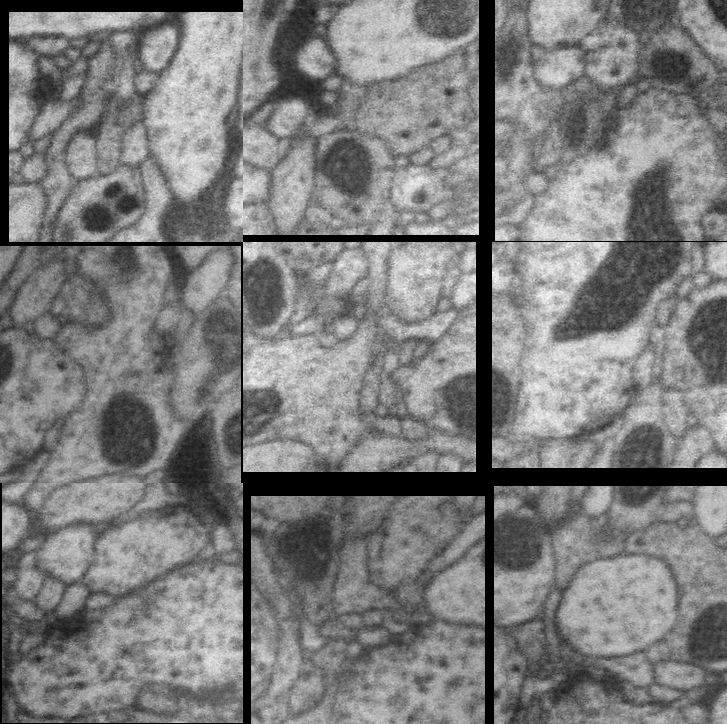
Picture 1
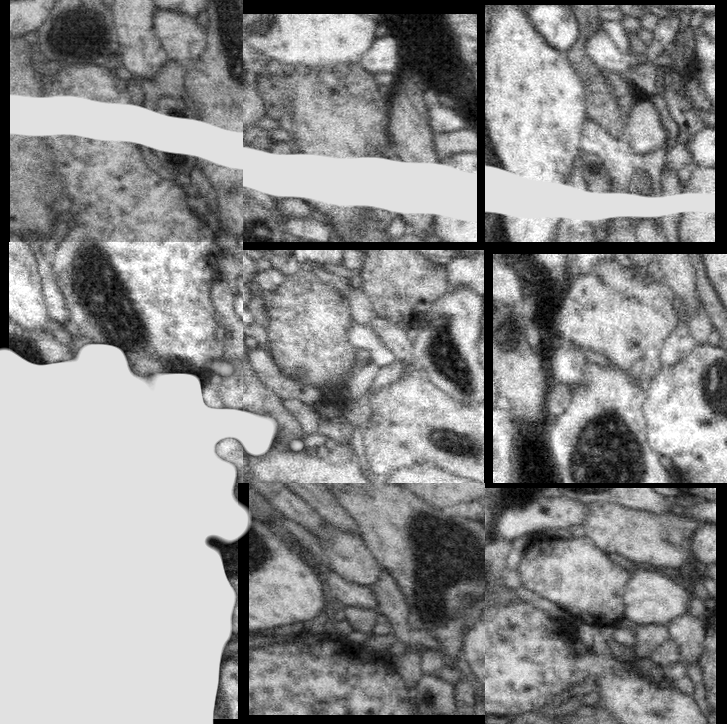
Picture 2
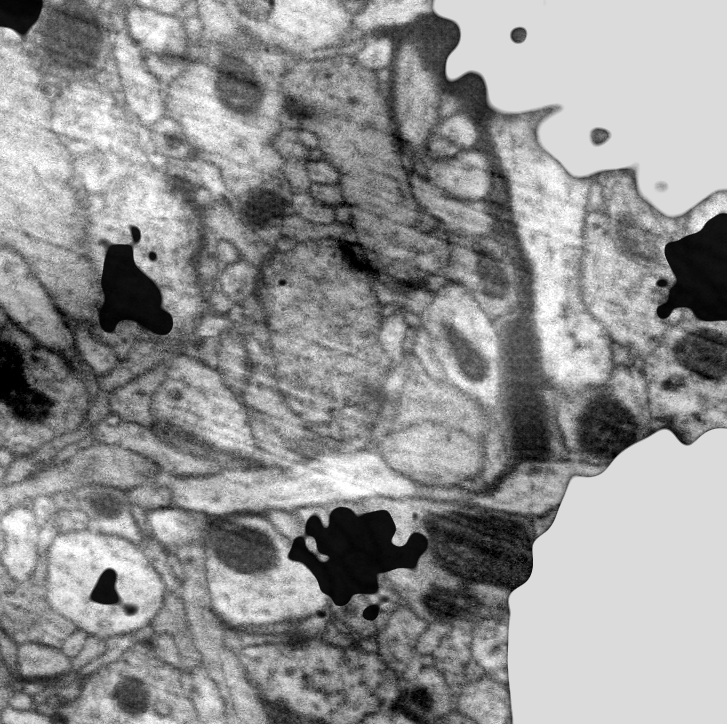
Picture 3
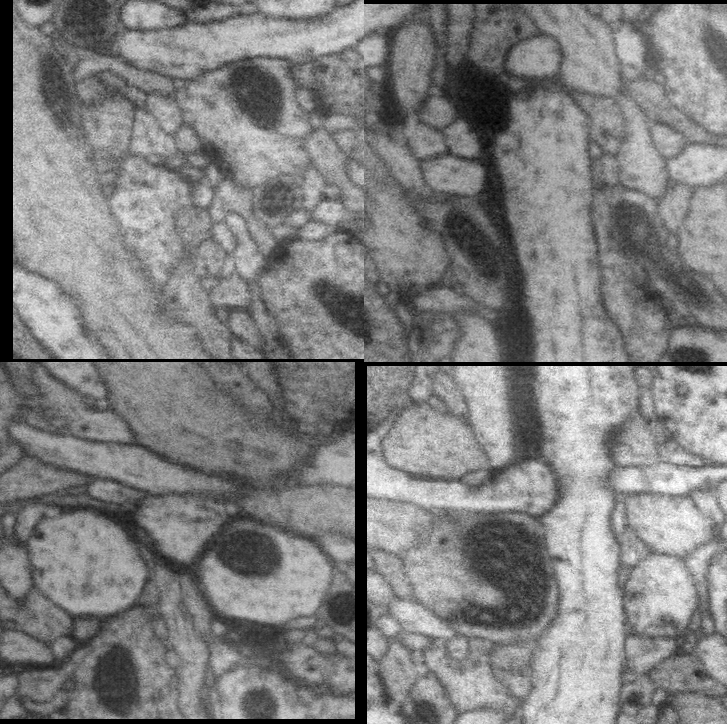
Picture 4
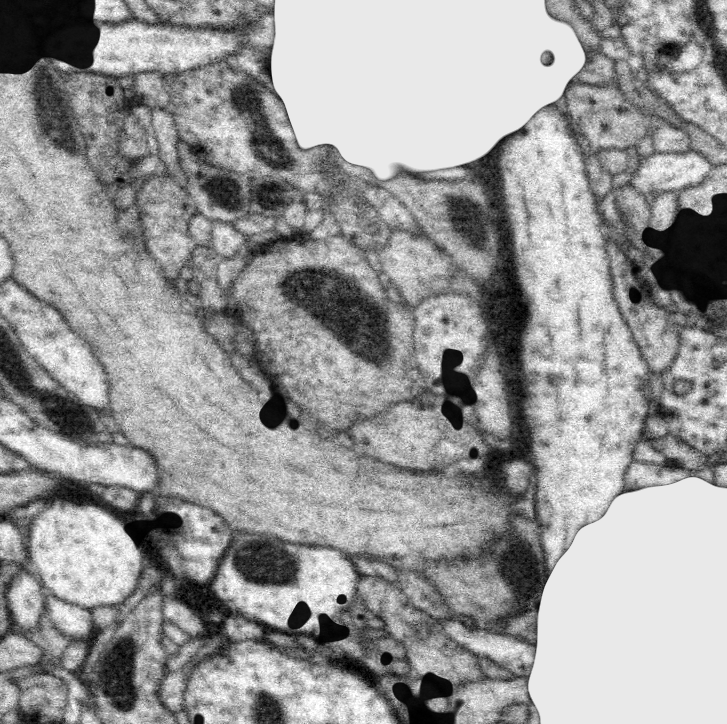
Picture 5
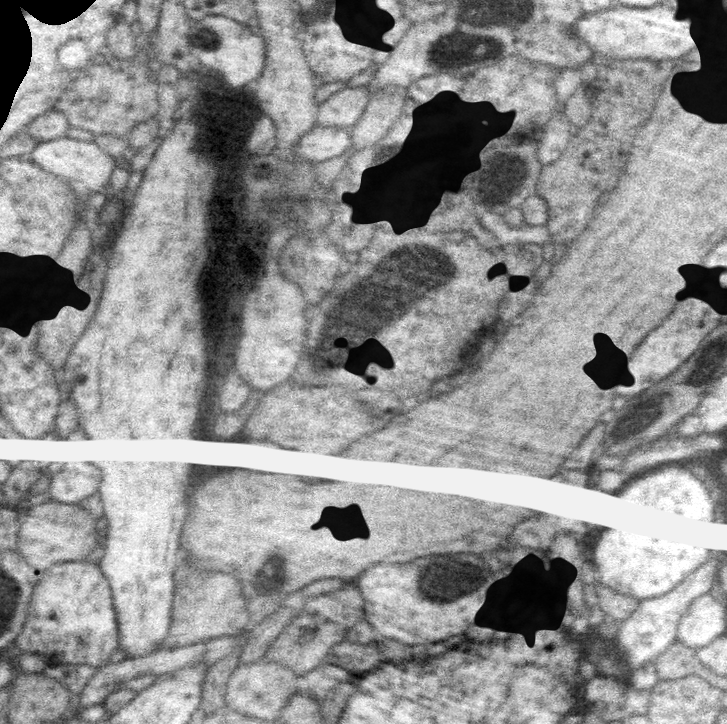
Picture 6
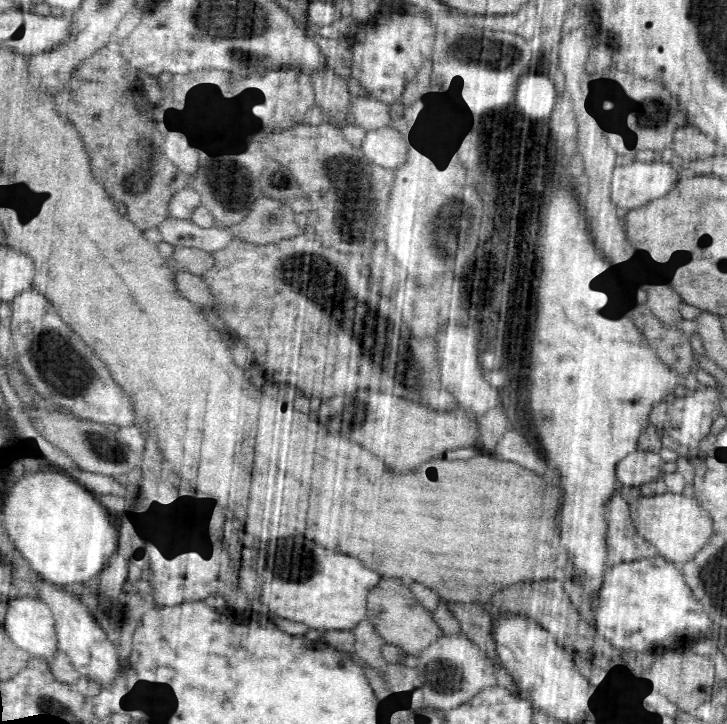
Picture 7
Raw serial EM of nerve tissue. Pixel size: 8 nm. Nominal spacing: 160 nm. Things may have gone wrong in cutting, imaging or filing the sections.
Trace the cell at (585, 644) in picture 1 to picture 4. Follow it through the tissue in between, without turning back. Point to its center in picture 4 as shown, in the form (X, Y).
(86, 564)

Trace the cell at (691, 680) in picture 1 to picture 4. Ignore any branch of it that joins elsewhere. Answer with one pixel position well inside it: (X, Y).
(13, 647)

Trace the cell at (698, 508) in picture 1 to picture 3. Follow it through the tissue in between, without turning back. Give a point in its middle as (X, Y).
(20, 560)

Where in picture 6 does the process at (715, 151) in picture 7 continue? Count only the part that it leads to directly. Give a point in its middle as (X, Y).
(51, 126)

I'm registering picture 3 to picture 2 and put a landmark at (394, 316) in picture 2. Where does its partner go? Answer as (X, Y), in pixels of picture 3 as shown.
(397, 282)

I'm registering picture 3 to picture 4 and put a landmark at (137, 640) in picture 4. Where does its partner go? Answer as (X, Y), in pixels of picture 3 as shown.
(146, 646)

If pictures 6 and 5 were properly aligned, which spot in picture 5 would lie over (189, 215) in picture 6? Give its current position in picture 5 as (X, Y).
(539, 234)

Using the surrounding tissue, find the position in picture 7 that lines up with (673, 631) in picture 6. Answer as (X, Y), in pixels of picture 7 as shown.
(53, 629)

